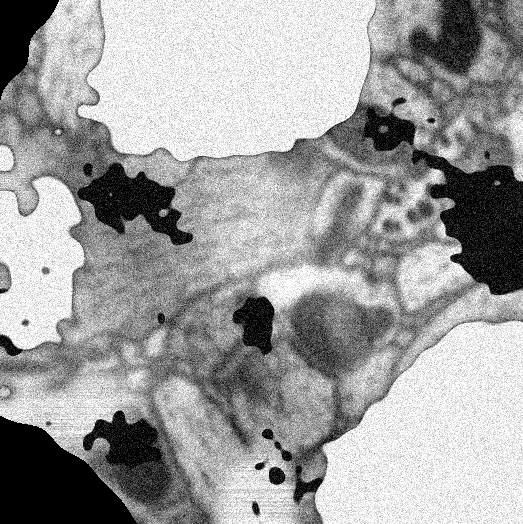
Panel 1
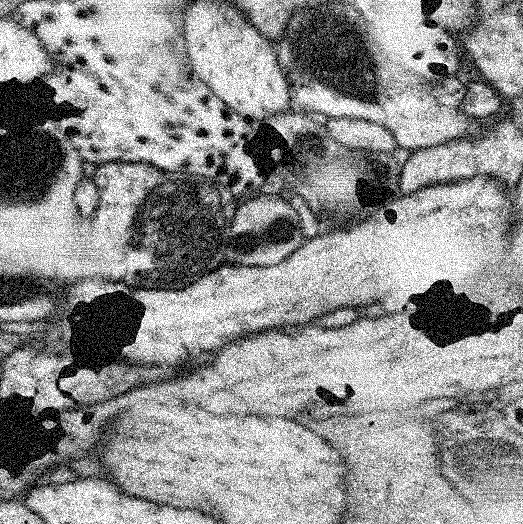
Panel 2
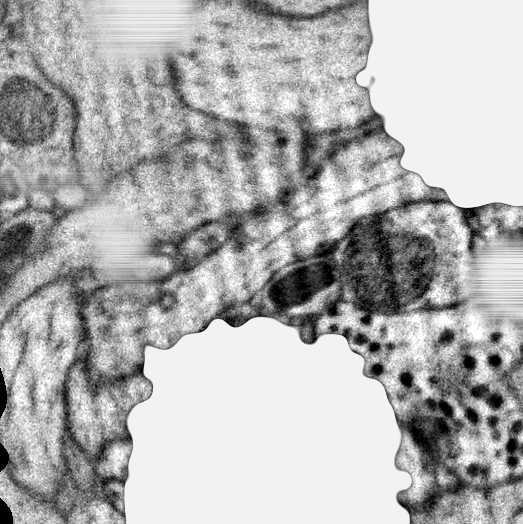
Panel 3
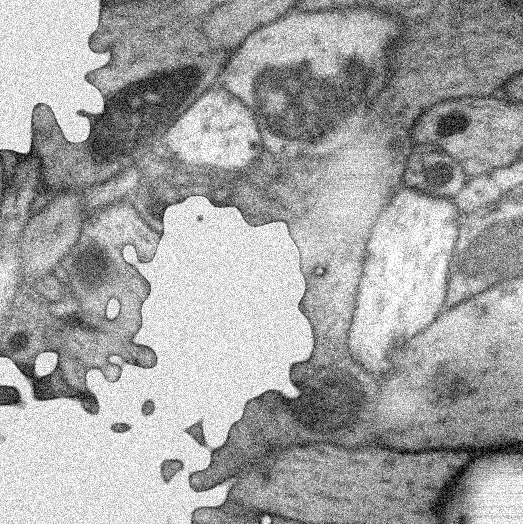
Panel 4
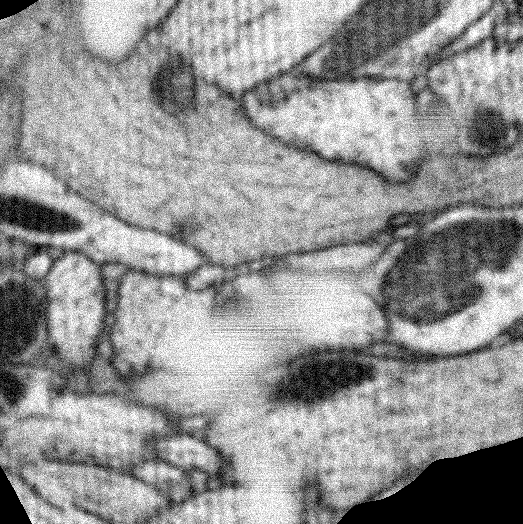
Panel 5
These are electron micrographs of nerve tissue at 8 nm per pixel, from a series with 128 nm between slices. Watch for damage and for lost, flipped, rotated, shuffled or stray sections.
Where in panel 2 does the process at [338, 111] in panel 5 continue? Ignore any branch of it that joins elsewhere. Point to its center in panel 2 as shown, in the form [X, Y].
[164, 230]

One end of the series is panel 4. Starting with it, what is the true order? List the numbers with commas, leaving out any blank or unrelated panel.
4, 5, 1, 3, 2

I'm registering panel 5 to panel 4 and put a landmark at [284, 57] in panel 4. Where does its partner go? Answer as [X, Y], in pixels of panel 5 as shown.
[448, 325]

